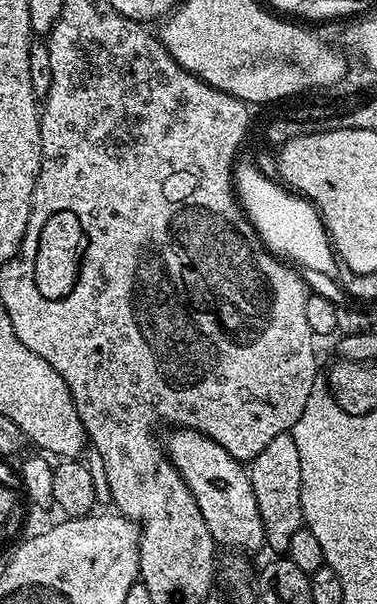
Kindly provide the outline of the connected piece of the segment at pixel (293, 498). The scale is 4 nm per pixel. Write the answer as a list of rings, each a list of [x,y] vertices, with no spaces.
[[[282,433],[271,440],[265,446],[265,451],[261,451],[261,455],[249,462],[249,474],[261,523],[264,524],[266,548],[287,551],[293,535],[304,528],[301,507],[301,451],[297,451],[297,443],[291,434]]]

